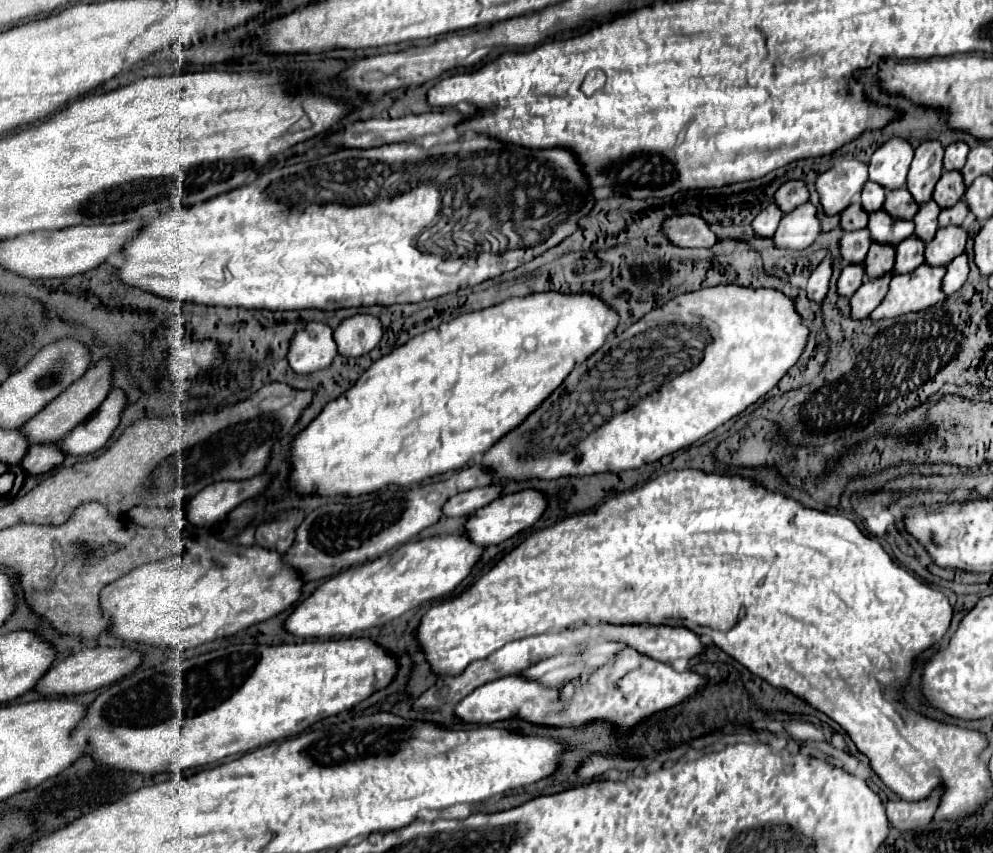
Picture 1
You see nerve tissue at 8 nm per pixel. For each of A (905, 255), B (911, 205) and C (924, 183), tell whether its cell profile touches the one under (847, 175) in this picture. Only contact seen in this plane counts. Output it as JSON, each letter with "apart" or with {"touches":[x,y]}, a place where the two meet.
{"A":"apart","B":"apart","C":"apart"}

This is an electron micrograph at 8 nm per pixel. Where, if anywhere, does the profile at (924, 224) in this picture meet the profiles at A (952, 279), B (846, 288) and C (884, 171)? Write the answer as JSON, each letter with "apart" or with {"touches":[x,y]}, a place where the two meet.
{"A":"apart","B":"apart","C":"apart"}

